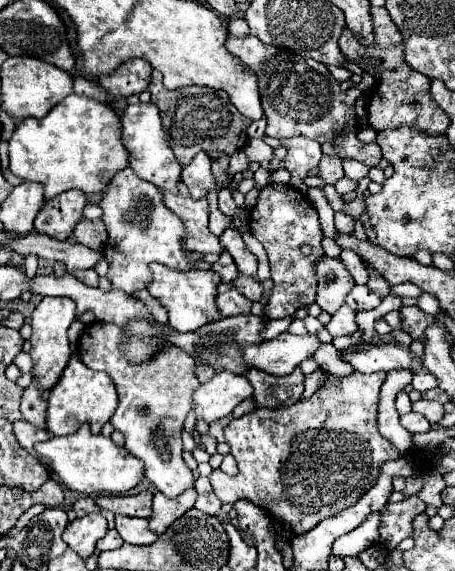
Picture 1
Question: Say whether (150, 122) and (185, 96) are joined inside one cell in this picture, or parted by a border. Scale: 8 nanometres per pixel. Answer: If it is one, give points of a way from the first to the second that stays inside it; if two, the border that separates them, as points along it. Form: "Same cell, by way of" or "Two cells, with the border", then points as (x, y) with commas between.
Two cells, with the border (151, 102), (159, 109), (169, 146), (172, 148), (176, 159), (183, 166)

